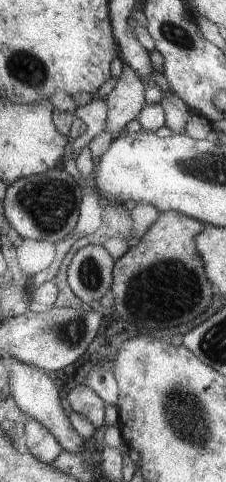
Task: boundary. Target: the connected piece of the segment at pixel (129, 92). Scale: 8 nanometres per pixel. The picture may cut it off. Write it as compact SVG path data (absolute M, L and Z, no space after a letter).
M123 63L123 72L119 81L106 100L108 117L105 131L111 137L115 138L124 133L127 124L138 118L146 105L145 91L145 82L127 63Z

